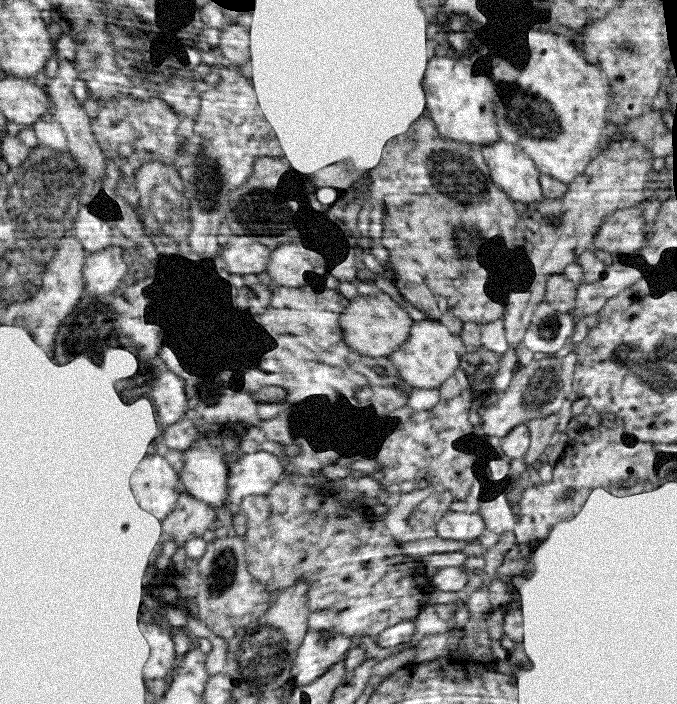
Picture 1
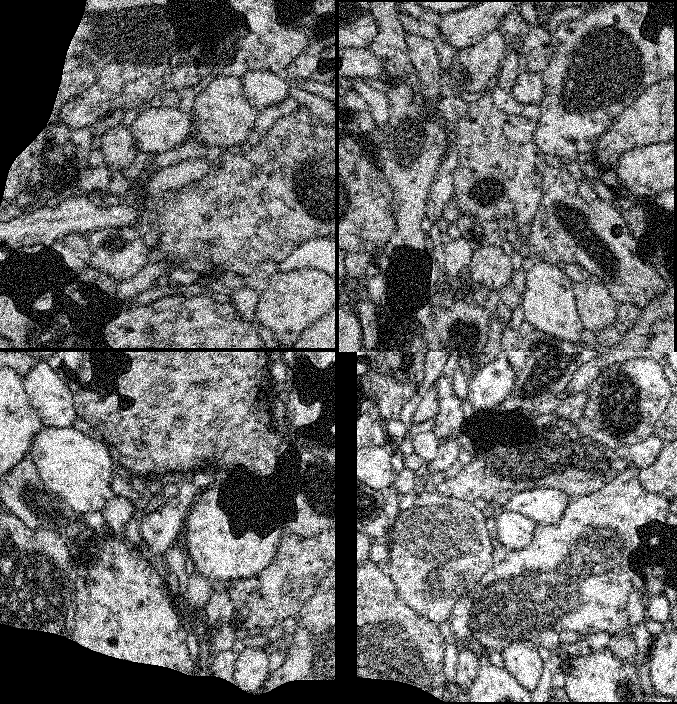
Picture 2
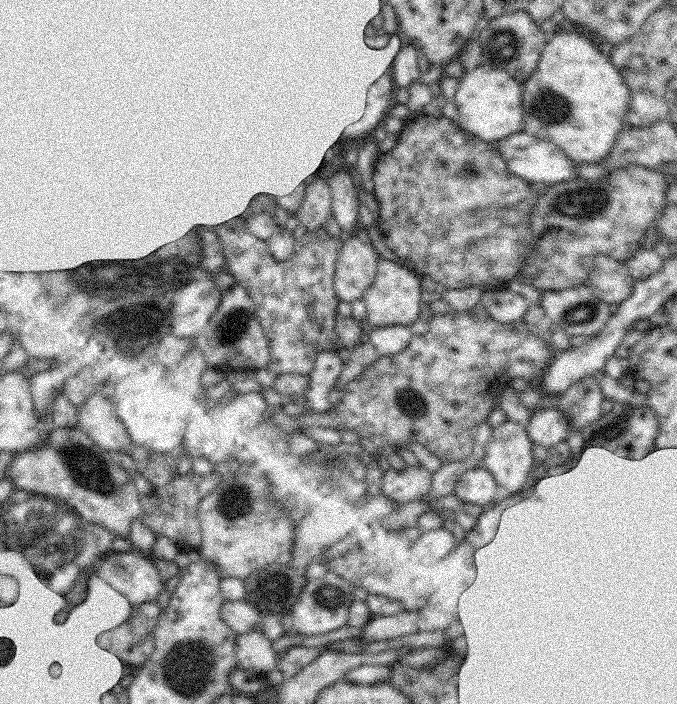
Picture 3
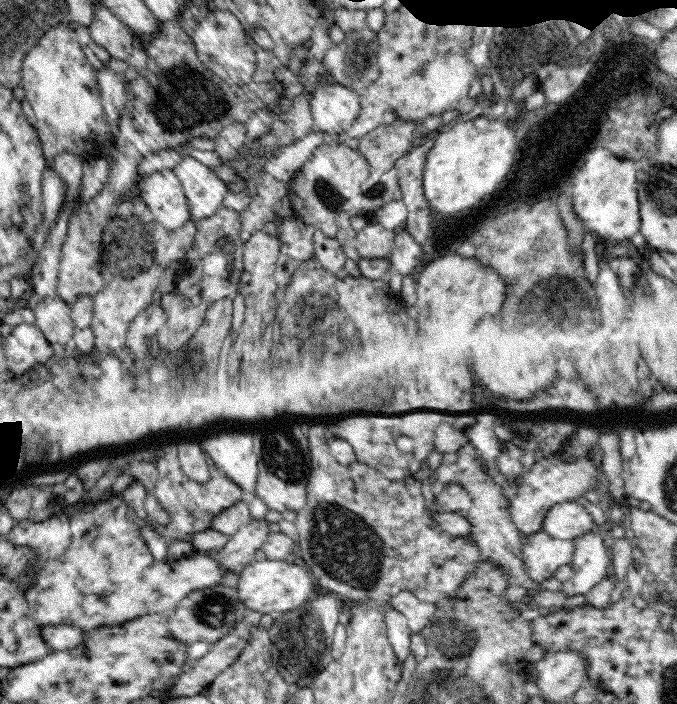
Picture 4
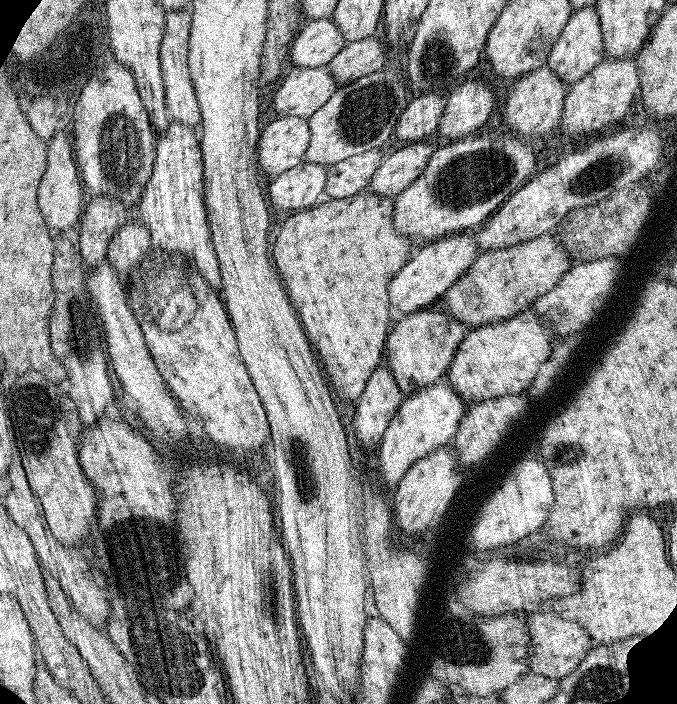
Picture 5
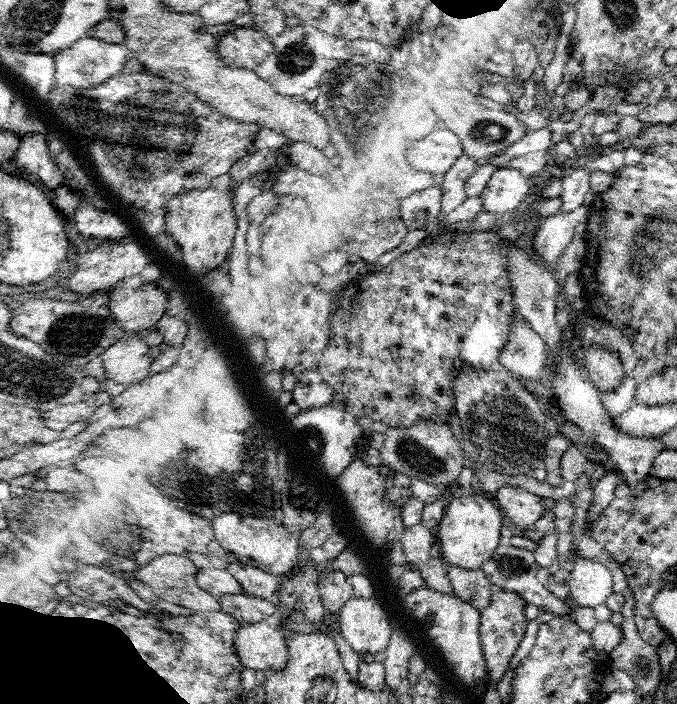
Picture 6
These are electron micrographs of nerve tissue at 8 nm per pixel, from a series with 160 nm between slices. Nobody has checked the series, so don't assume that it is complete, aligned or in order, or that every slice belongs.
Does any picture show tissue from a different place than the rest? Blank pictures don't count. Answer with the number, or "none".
5

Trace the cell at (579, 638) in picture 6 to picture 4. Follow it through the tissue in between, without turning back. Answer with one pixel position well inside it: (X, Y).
(72, 691)

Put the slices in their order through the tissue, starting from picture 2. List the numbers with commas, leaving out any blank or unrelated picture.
2, 3, 1, 6, 4

